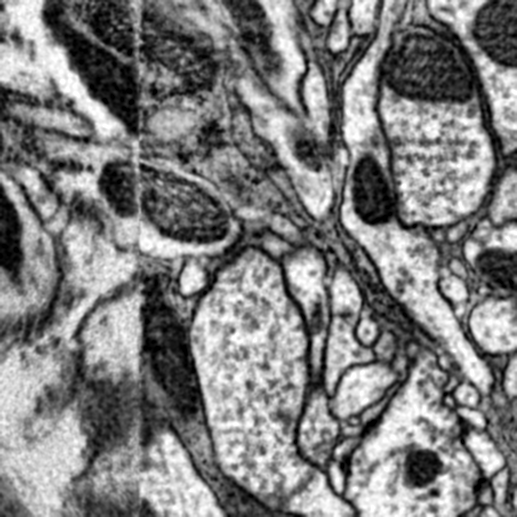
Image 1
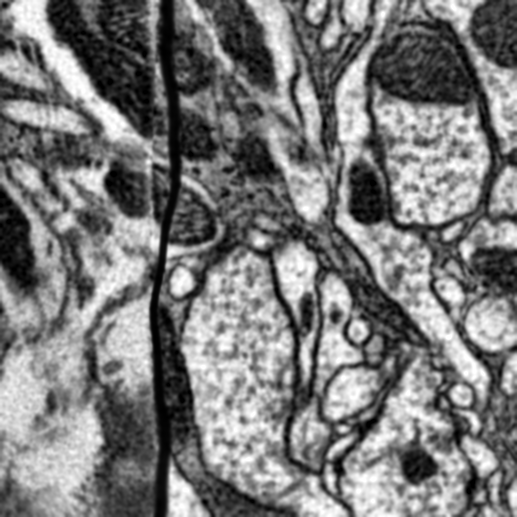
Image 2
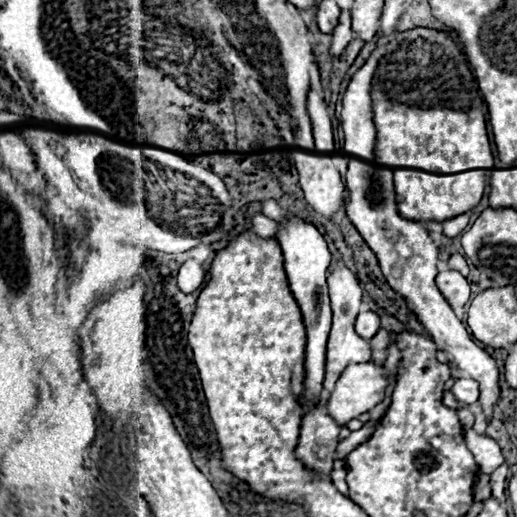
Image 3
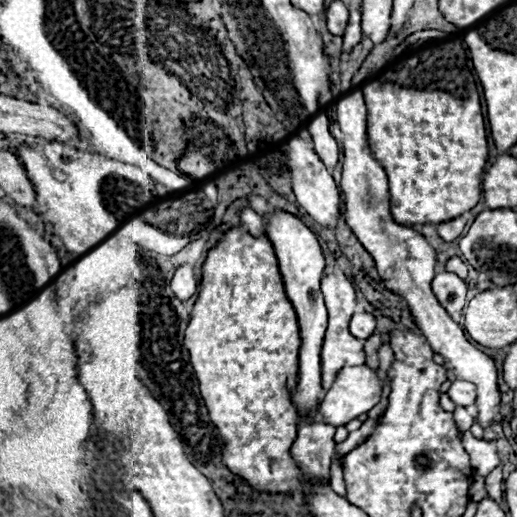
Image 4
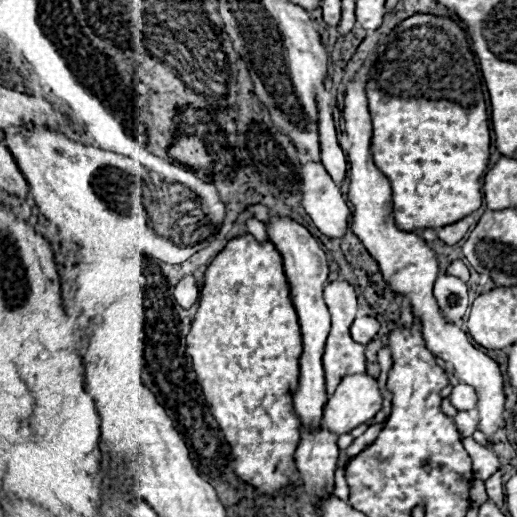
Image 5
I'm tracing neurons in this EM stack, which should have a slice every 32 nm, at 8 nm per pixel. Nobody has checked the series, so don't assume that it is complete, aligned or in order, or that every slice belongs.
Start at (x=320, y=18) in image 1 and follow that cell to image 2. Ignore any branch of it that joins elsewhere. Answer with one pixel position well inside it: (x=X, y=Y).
(x=316, y=8)

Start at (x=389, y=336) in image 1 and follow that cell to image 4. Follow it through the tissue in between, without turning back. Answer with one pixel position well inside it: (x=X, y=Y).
(x=377, y=340)

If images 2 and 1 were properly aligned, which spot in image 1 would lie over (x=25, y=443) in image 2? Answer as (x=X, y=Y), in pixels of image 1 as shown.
(x=13, y=443)

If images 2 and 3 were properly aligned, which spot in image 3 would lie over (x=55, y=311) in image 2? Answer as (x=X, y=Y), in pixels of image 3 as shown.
(x=43, y=305)

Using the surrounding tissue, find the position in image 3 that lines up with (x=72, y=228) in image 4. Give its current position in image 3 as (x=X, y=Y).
(x=68, y=205)

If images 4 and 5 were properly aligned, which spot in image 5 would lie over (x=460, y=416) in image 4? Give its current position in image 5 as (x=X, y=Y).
(x=463, y=420)

